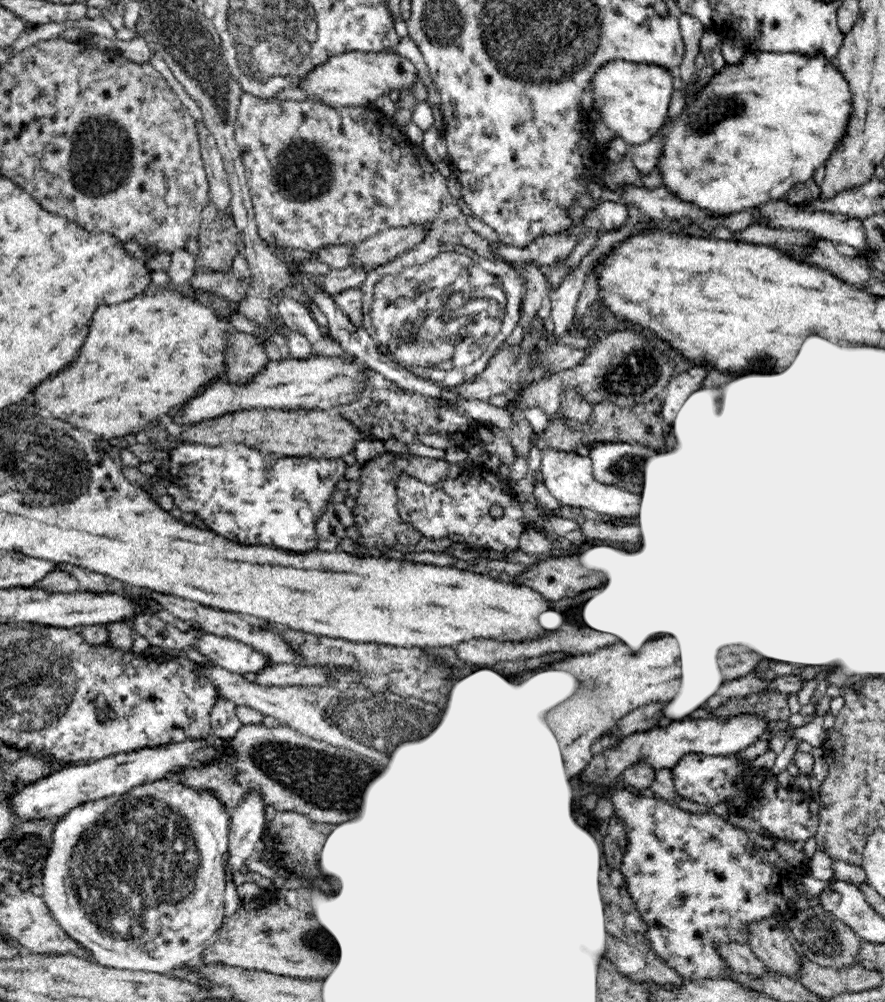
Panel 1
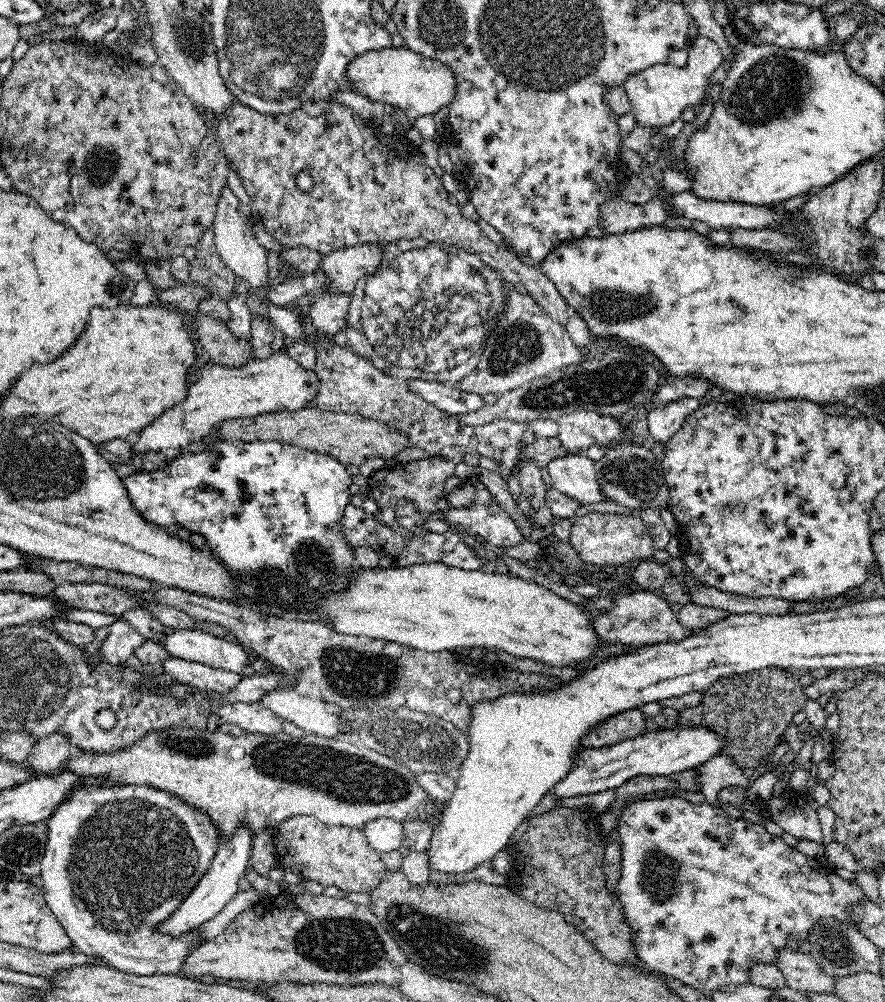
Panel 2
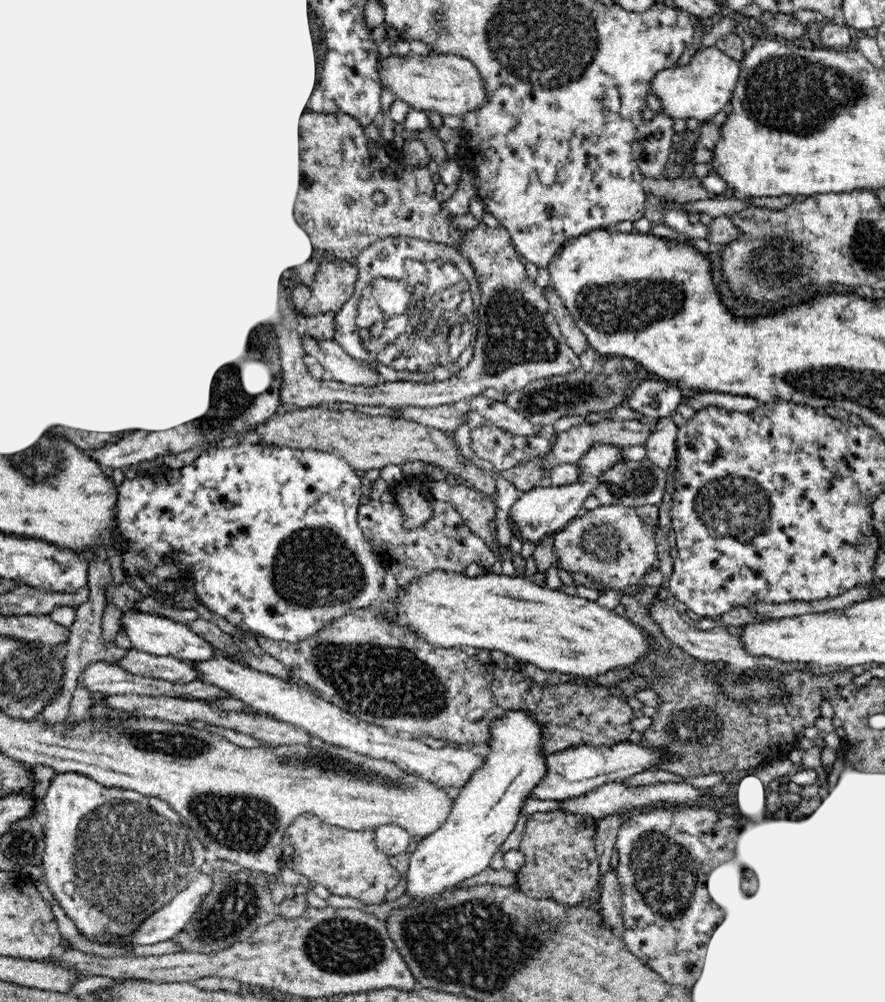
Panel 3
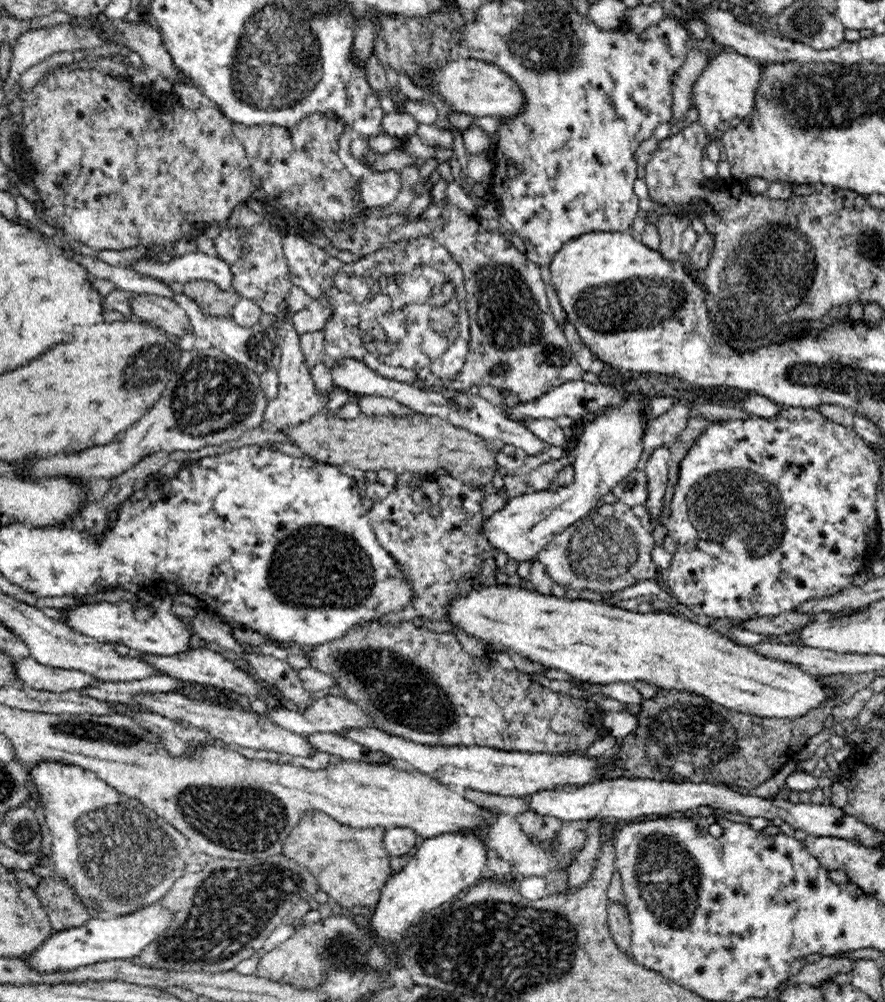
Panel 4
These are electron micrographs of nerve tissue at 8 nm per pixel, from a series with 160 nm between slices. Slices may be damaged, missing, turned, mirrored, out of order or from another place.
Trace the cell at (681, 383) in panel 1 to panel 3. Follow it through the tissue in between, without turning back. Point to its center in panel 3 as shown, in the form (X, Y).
(661, 446)

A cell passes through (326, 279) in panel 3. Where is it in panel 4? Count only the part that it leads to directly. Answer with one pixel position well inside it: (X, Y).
(313, 318)

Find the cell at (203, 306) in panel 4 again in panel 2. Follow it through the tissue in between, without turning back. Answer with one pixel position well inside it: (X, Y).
(209, 271)

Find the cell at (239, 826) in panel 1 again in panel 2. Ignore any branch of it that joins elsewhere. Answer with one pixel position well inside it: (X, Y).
(220, 884)

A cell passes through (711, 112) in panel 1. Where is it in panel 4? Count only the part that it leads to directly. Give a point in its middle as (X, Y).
(879, 130)

